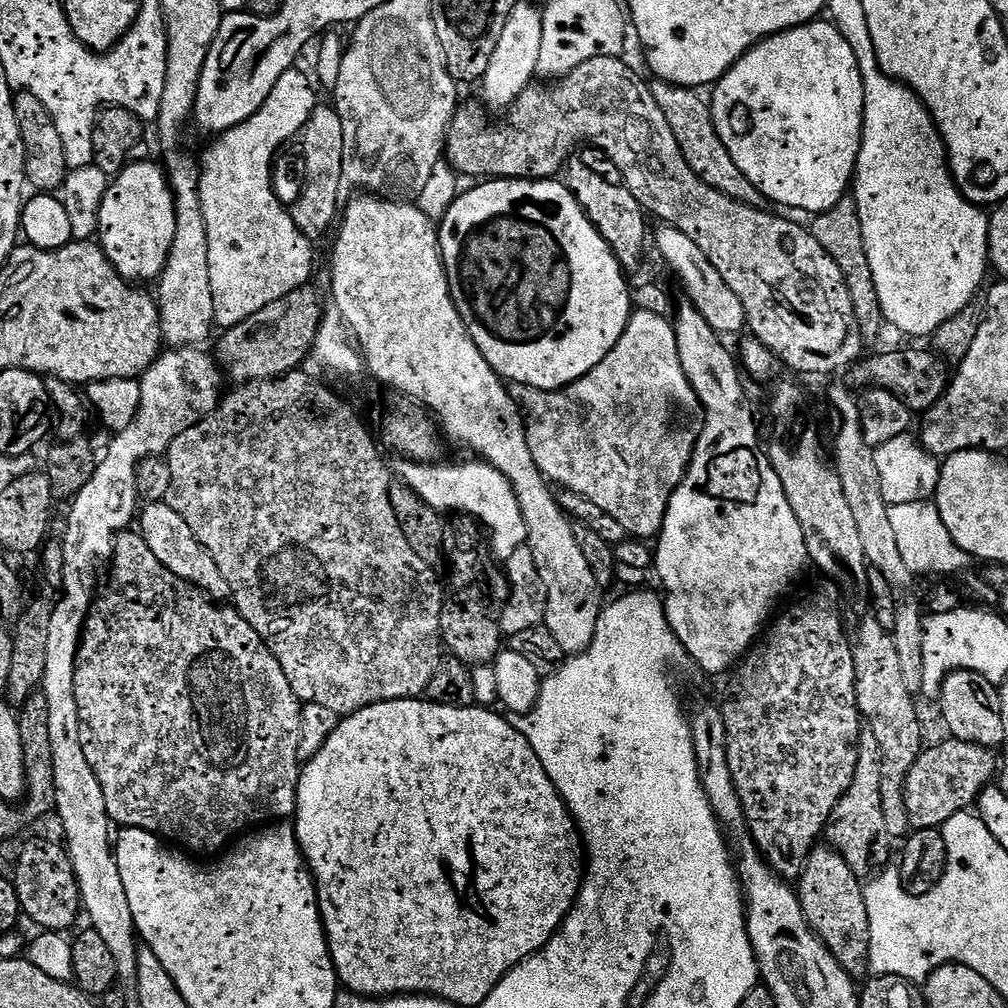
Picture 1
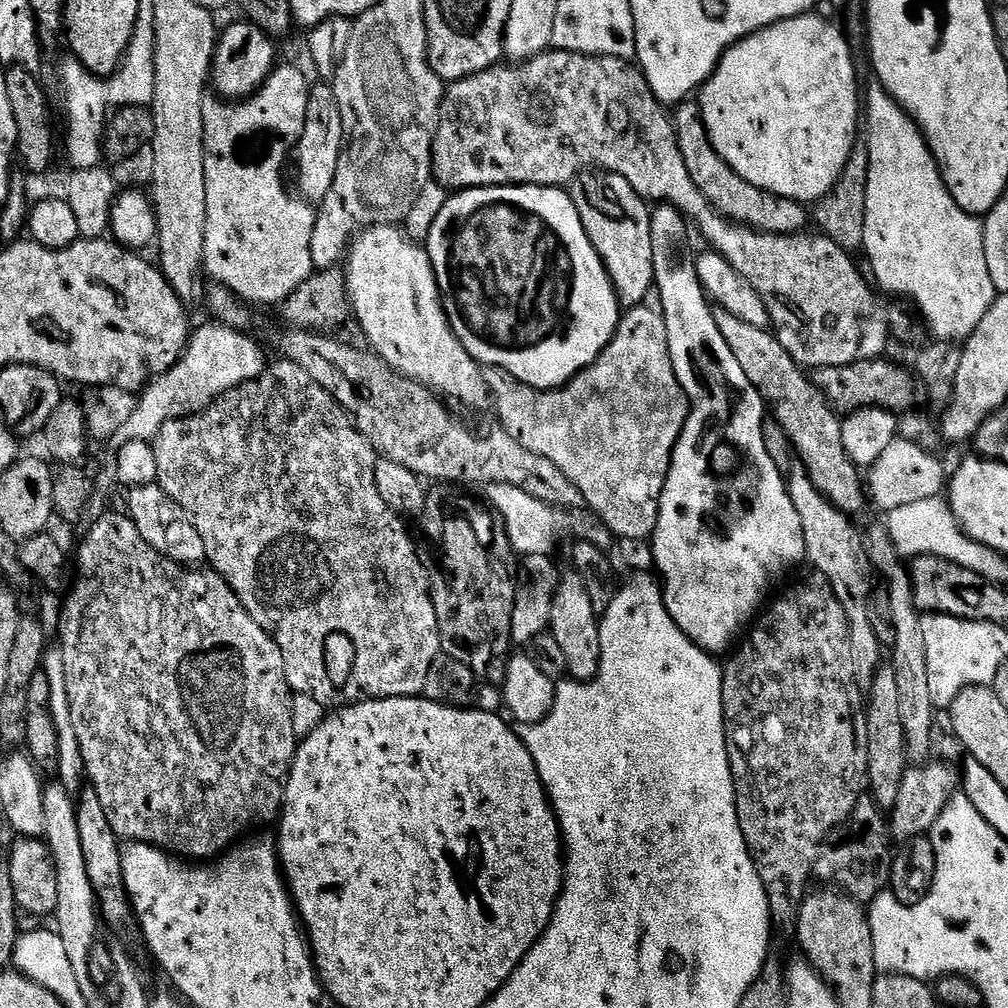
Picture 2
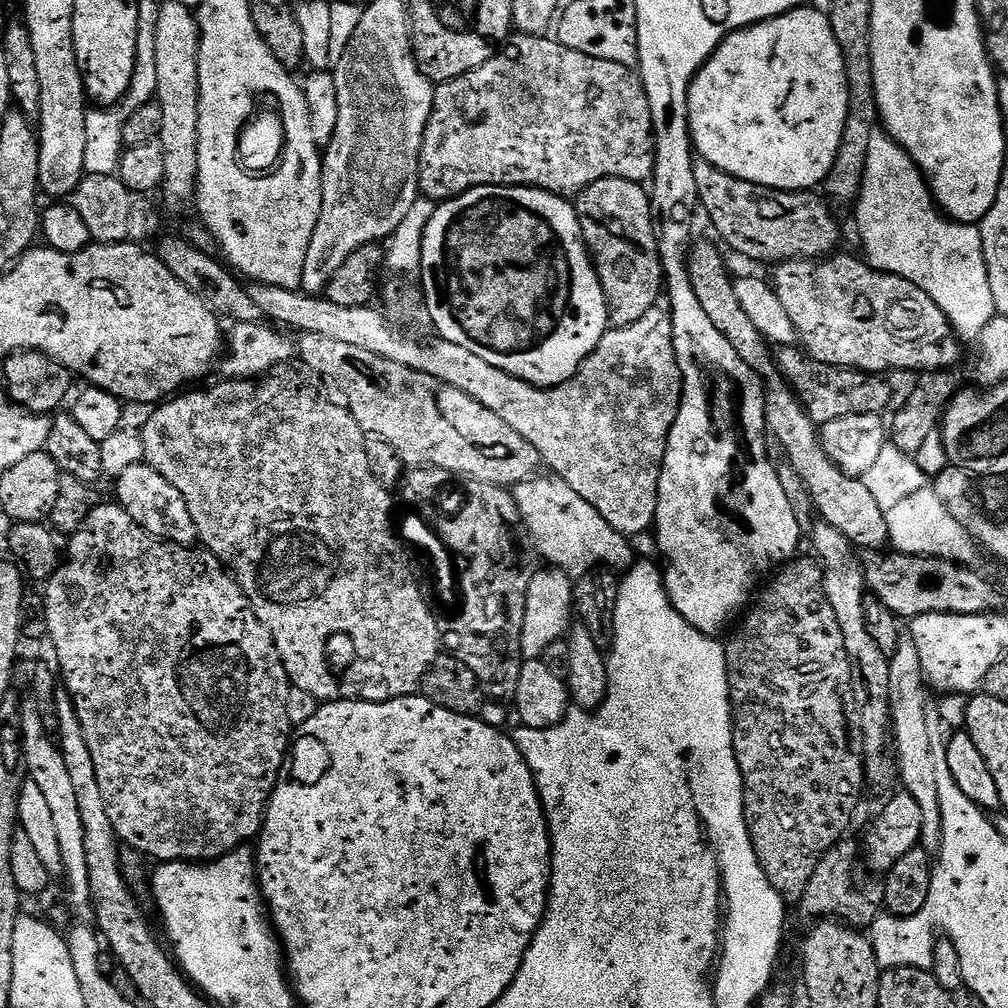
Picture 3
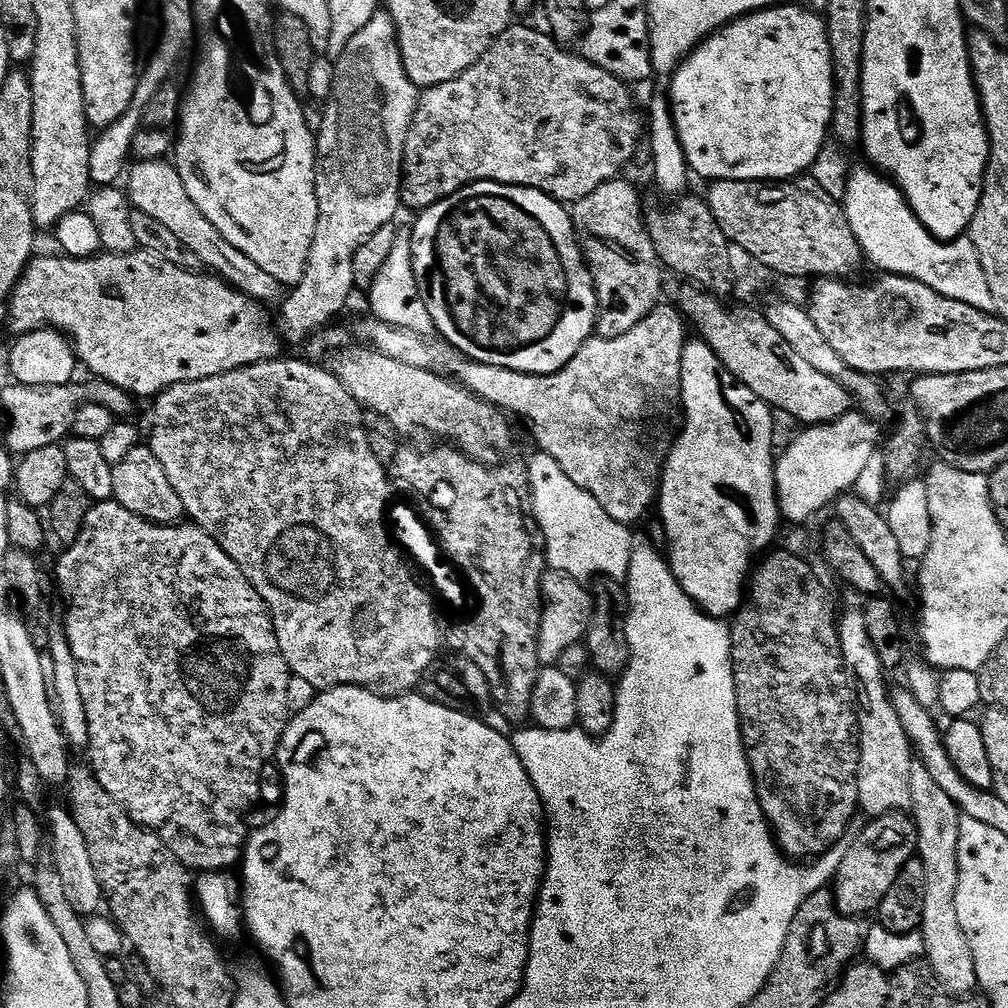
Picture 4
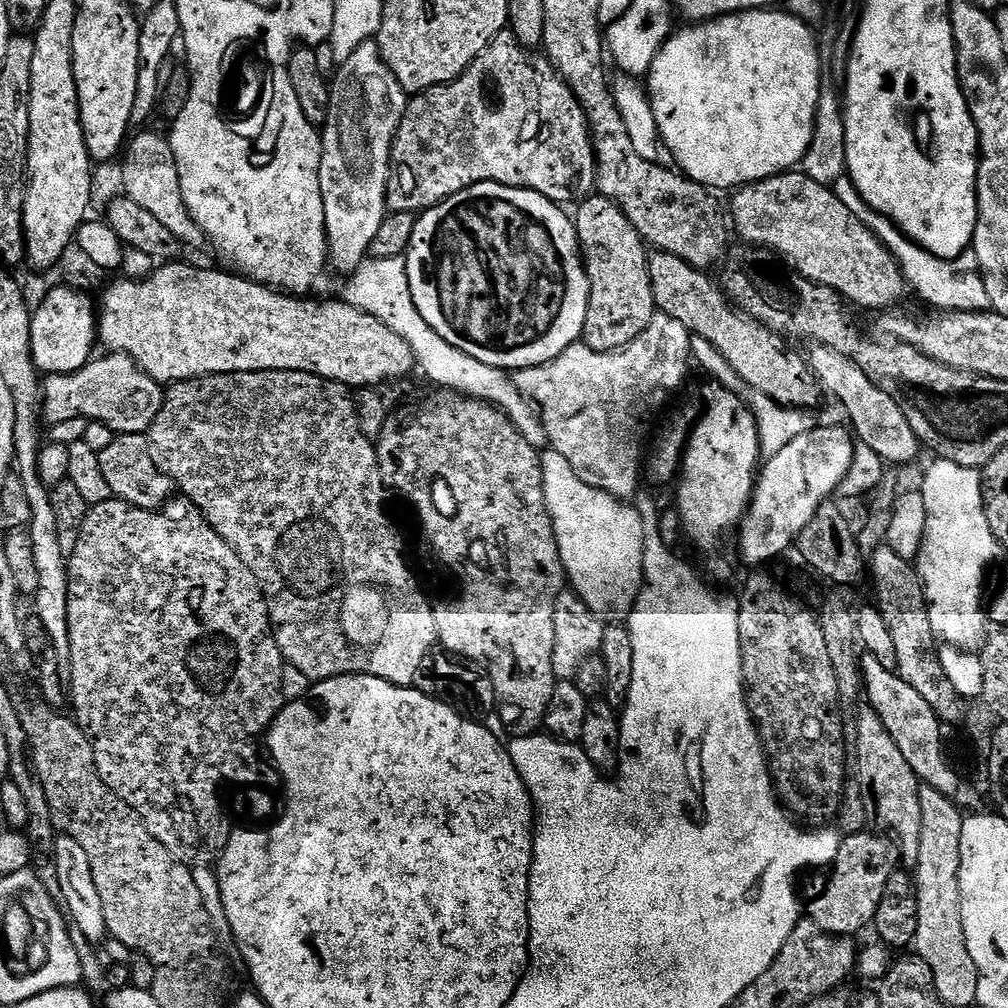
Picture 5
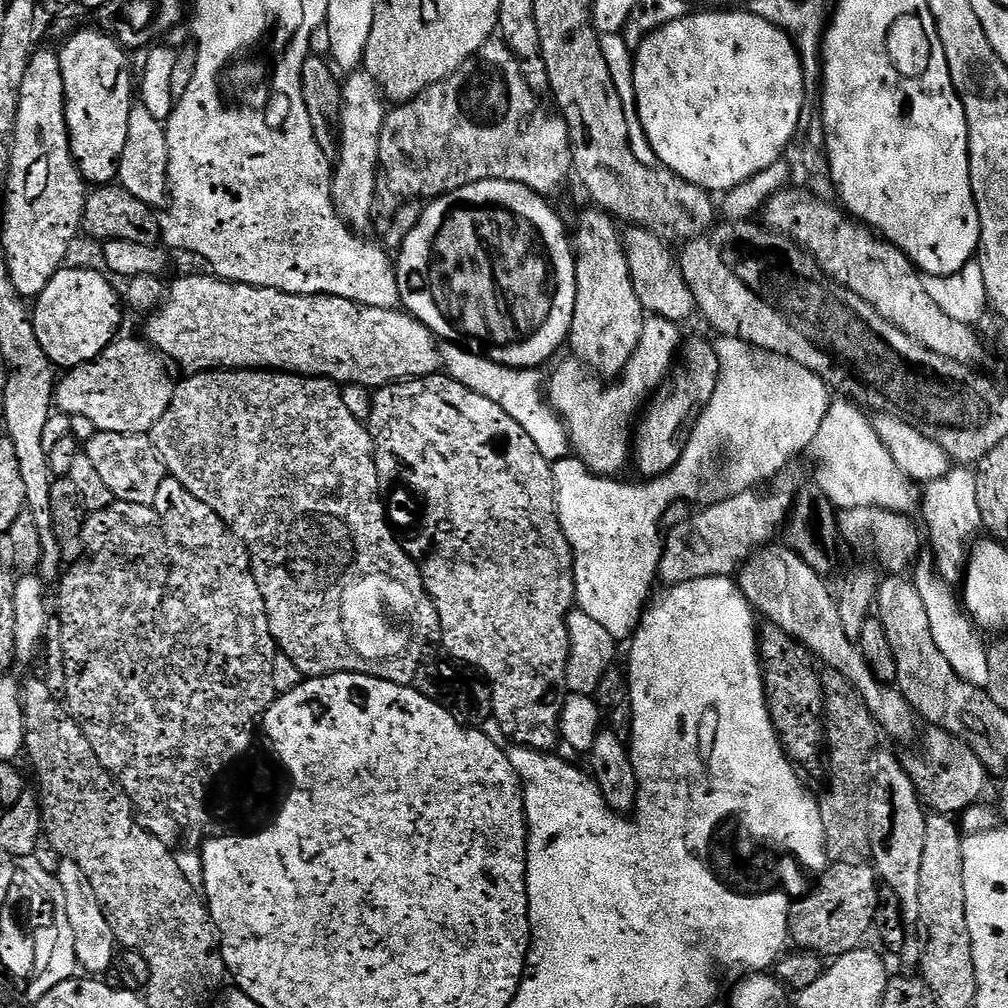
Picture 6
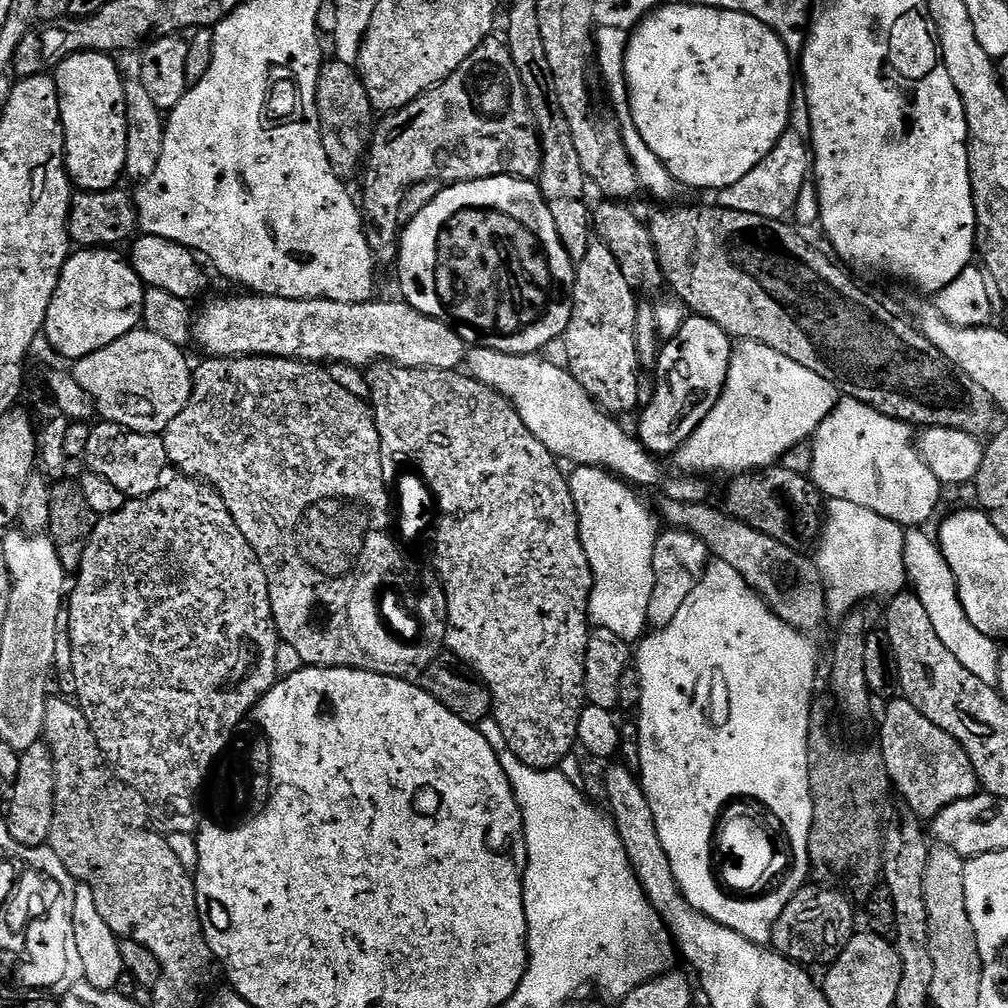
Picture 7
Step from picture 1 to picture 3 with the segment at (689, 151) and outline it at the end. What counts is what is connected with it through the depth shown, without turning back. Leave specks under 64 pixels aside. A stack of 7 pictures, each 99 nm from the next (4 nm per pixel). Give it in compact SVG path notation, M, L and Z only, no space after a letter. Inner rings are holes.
M703 162L696 165L694 182L698 182L699 207L708 215L713 230L734 251L752 260L818 260L837 251L840 228L828 213L829 205L815 191L783 192L767 188L734 178Z

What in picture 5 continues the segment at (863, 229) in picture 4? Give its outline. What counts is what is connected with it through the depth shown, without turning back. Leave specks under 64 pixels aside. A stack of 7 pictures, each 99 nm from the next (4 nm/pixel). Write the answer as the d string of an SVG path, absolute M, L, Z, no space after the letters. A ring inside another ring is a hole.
M846 174L836 180L834 191L836 197L842 202L842 206L846 206L846 210L850 210L850 214L857 216L891 250L893 258L899 262L905 278L908 279L909 289L913 293L917 292L926 303L932 304L928 306L948 312L986 312L992 308L990 294L986 294L986 286L980 273L975 252L971 250L963 252L962 255L953 260L943 260L930 254L922 246L918 246L913 240L908 239L897 228L893 220L883 216L881 212L875 212L860 197L854 182Z

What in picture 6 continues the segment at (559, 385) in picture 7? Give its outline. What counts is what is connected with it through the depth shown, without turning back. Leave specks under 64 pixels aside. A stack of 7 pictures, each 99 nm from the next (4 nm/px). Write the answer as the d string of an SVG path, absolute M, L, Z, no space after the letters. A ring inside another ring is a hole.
M448 346L442 352L442 364L447 375L453 376L458 382L492 402L498 402L526 434L538 446L538 450L550 462L565 459L570 452L570 441L568 430L564 426L559 413L546 399L545 389L542 387L542 376L540 372L530 368L511 368L505 364L499 364L493 360L487 360L485 356L475 356L473 352L467 351L459 346Z

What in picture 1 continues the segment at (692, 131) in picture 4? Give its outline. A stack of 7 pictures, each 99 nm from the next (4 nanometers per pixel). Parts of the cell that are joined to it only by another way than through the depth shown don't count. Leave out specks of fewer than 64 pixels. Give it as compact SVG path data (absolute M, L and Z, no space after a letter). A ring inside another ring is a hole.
M817 18L796 28L788 28L785 32L776 32L772 36L767 36L766 39L758 41L721 80L716 81L711 92L712 121L718 132L718 138L722 140L722 146L730 150L730 158L734 166L742 170L747 180L763 194L765 201L772 203L773 200L784 208L797 208L800 212L808 212L807 214L819 214L834 207L849 191L854 180L856 159L860 153L860 139L864 133L864 87L858 58L854 58L854 50L850 50L850 42L842 38L835 24L827 19Z

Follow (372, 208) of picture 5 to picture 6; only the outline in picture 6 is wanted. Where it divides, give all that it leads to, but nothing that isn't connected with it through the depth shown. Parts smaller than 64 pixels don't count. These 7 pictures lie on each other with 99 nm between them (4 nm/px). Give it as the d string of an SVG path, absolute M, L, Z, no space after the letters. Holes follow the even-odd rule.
M357 70L343 81L340 89L342 106L340 107L340 123L338 125L338 155L334 160L332 173L332 201L345 224L356 230L364 228L373 219L374 190L376 189L376 171L378 170L378 146L386 115L386 97L380 91L380 84L369 72Z

